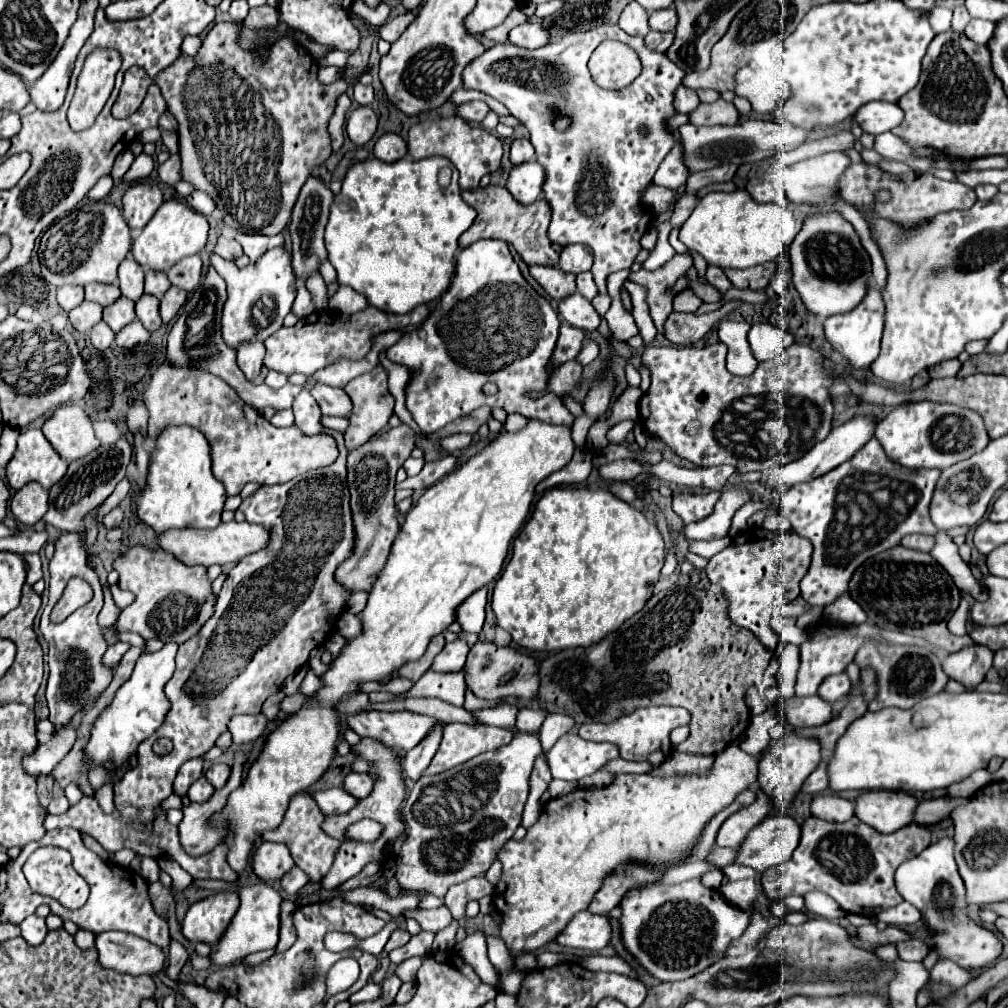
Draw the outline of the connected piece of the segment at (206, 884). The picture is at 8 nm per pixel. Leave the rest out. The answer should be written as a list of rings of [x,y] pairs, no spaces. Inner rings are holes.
[[[194,879],[193,884],[198,888],[208,889],[212,892],[226,892],[233,889],[240,896],[239,916],[233,916],[229,928],[223,932],[219,942],[211,946],[209,958],[211,958],[213,966],[229,966],[229,964],[243,960],[251,952],[269,950],[269,948],[277,946],[277,940],[279,940],[279,906],[281,906],[283,898],[269,884],[261,882],[253,886],[239,887],[233,882],[198,879]]]

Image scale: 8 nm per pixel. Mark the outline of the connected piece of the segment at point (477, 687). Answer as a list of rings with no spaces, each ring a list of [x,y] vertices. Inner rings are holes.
[[[479,640],[467,656],[467,662],[463,666],[465,672],[465,684],[467,688],[477,696],[477,698],[505,698],[505,696],[515,696],[515,698],[523,698],[529,700],[533,696],[537,696],[539,690],[539,662],[533,656],[521,654],[519,650],[515,650],[513,646],[497,646],[493,642],[485,642]],[[507,672],[515,672],[517,676],[507,682],[507,684],[499,684],[501,676]]]

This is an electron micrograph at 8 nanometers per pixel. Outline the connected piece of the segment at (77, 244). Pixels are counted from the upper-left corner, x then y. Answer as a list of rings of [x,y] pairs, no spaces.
[[[87,202],[63,216],[41,236],[37,254],[41,262],[41,276],[49,284],[85,286],[89,282],[117,282],[117,266],[129,250],[131,234],[121,210],[109,202]]]

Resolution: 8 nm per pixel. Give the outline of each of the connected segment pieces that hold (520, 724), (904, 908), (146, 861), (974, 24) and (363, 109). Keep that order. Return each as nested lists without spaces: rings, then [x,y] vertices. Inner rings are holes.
[[[523,708],[523,710],[519,710],[519,714],[517,714],[517,728],[519,728],[521,732],[539,730],[545,718],[547,718],[547,712],[545,712],[545,710]]]
[[[901,902],[895,908],[889,908],[885,912],[877,914],[877,920],[889,924],[889,926],[905,926],[905,924],[915,924],[921,918],[921,914],[917,912],[917,908],[909,906],[907,902]]]
[[[141,858],[141,876],[147,882],[155,882],[159,880],[159,866],[153,858]]]
[[[973,18],[973,20],[967,24],[967,28],[965,28],[965,36],[971,38],[973,42],[977,42],[977,44],[987,44],[989,38],[993,36],[993,30],[995,30],[995,24],[993,24],[993,22]]]
[[[359,106],[347,118],[347,134],[353,144],[363,146],[373,138],[377,124],[379,124],[379,116],[369,106]]]

